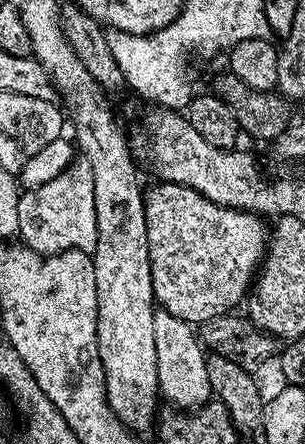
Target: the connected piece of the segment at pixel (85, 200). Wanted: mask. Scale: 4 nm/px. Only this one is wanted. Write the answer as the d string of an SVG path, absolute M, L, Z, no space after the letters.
M75 160L55 180L26 189L17 199L17 234L37 254L48 256L64 250L91 252L97 247L95 184L89 163Z

